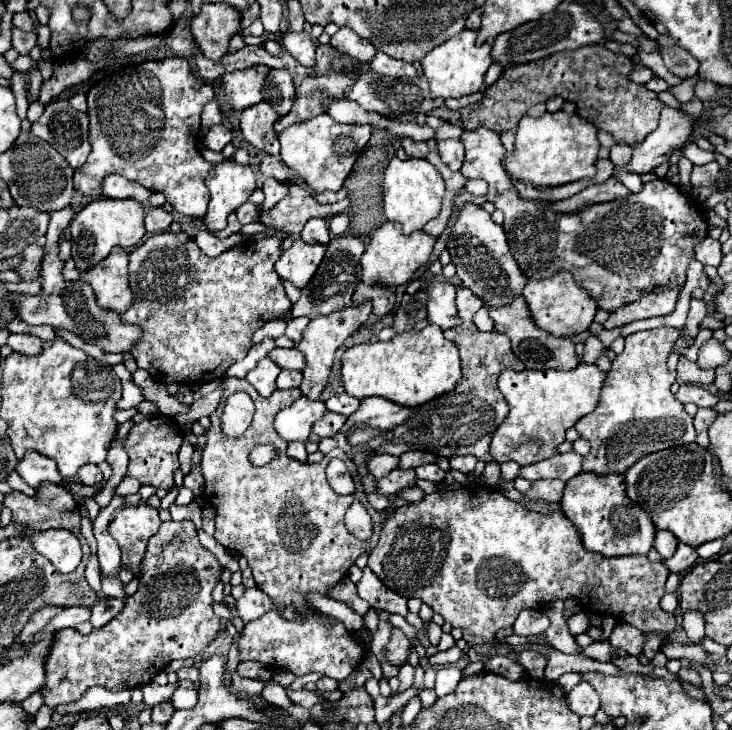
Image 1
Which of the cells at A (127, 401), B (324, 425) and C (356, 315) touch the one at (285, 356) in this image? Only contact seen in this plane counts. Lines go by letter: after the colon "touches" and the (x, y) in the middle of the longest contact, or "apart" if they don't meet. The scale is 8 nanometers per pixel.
A: apart
B: apart
C: touches (303, 356)

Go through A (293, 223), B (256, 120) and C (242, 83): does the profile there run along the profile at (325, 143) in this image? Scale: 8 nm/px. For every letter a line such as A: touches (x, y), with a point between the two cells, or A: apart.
A: touches (309, 187)
B: touches (279, 144)
C: apart

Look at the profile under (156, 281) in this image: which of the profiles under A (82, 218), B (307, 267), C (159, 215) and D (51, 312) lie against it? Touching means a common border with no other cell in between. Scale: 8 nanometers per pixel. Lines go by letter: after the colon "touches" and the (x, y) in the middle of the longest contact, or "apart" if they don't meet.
A: touches (138, 244)
B: touches (274, 267)
C: touches (158, 232)
D: touches (134, 325)

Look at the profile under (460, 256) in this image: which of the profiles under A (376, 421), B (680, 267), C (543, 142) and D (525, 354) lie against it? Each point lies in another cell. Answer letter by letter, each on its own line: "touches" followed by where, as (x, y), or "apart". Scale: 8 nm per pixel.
A: touches (473, 293)
B: touches (513, 254)
C: apart
D: touches (504, 304)

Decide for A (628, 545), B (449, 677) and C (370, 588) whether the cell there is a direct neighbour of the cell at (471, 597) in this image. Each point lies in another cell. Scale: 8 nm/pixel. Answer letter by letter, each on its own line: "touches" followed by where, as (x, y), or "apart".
A: touches (585, 547)
B: apart
C: touches (384, 584)

